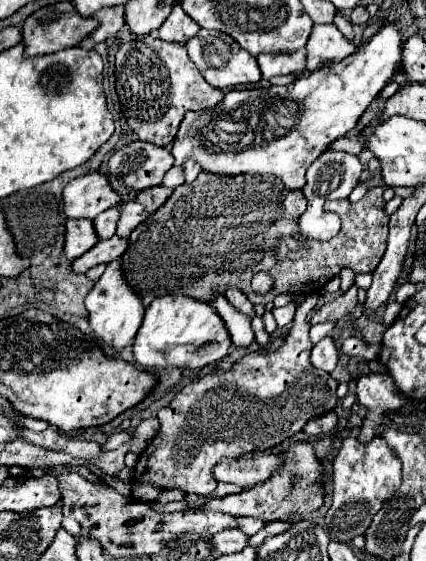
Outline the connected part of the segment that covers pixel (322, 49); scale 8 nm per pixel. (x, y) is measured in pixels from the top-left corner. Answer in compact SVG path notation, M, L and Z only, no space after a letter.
M314 24L306 42L306 70L316 72L324 64L344 60L354 52L354 42L348 42L334 24Z

